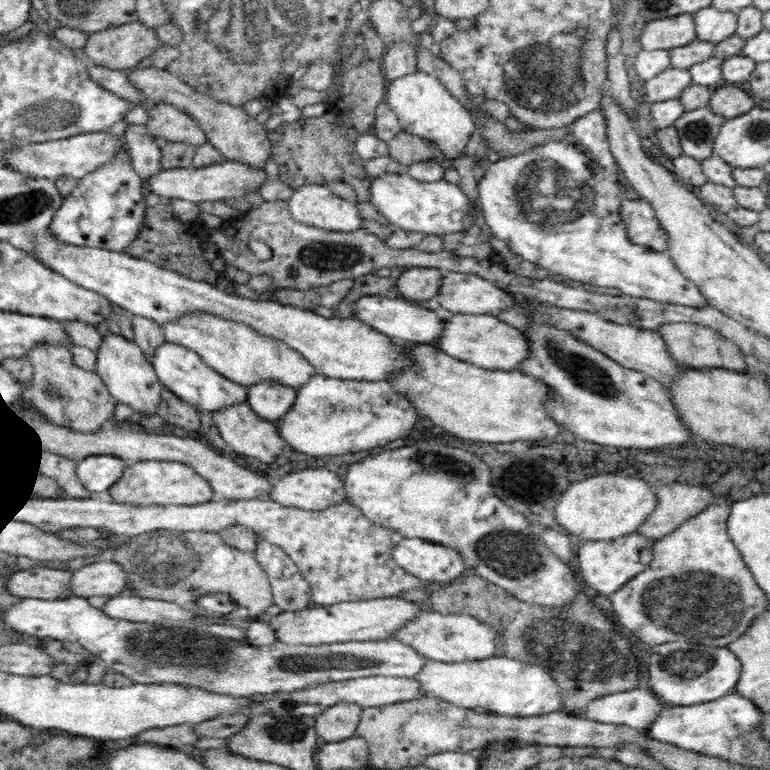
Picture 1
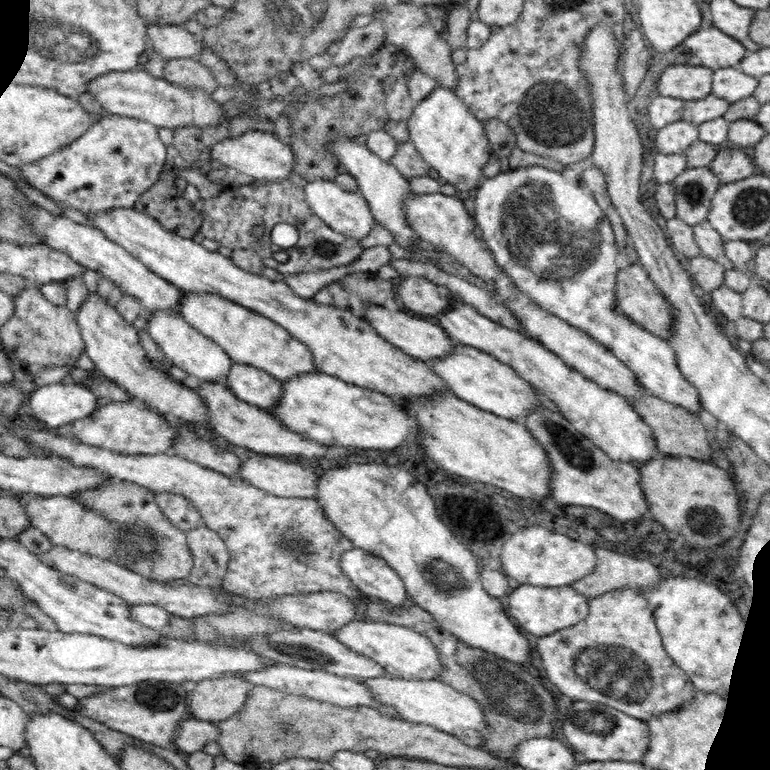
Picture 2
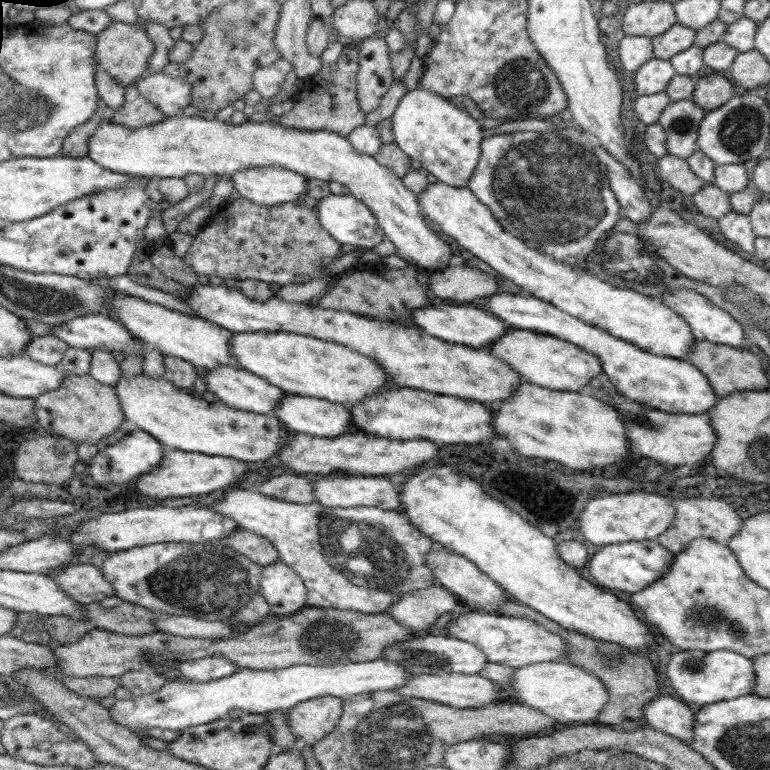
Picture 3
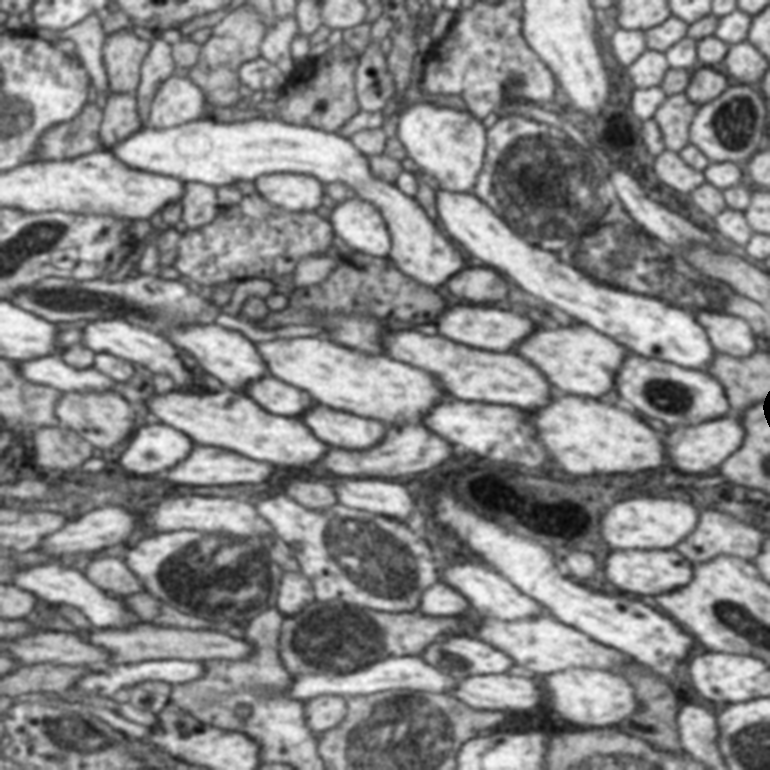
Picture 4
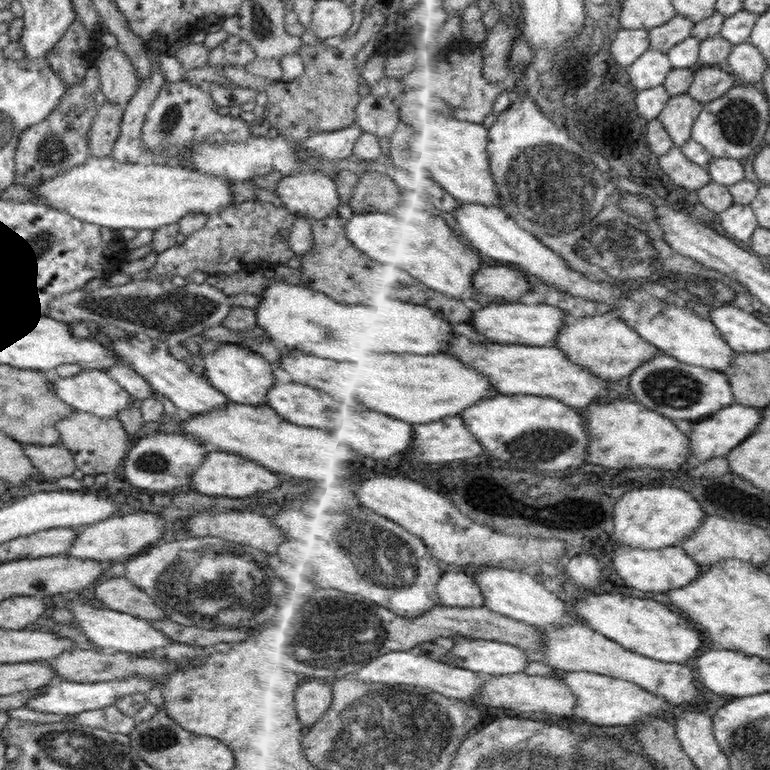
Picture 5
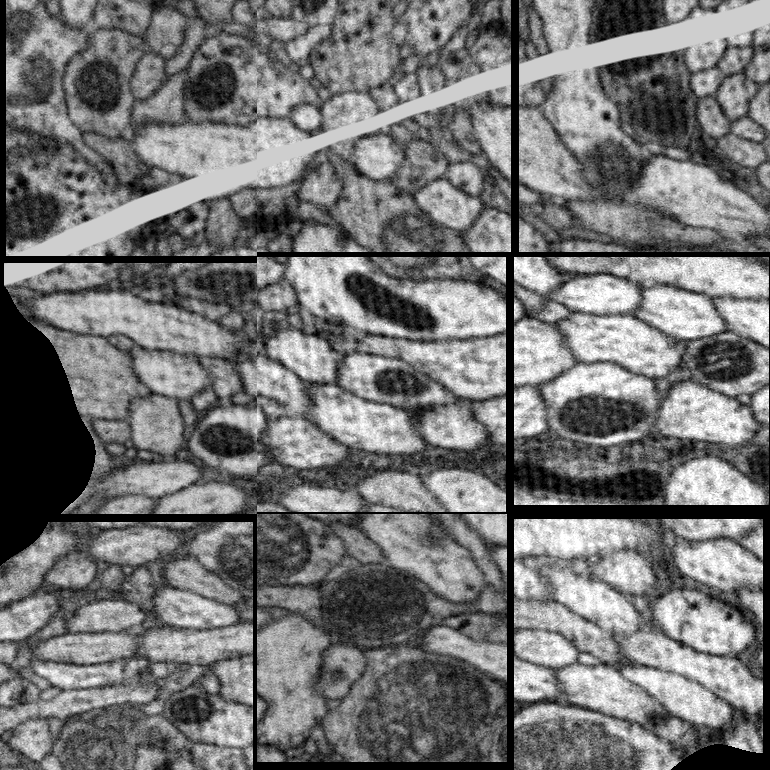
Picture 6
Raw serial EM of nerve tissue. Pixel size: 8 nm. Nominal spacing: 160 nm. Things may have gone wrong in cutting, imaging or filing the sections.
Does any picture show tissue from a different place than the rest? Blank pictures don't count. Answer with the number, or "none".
none

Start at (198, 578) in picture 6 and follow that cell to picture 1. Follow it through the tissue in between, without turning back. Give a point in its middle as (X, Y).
(45, 584)

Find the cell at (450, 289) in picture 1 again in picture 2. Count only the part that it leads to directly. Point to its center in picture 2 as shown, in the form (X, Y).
(610, 421)

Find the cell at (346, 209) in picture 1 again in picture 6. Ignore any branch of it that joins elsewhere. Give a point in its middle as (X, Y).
(454, 209)

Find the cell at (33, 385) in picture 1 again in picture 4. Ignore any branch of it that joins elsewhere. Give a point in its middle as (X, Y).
(101, 419)

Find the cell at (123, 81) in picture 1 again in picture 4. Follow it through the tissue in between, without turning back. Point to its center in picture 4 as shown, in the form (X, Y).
(178, 101)

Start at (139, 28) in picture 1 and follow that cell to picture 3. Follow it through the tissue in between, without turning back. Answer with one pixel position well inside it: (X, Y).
(124, 50)

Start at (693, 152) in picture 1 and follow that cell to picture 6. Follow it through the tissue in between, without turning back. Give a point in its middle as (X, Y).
(735, 95)

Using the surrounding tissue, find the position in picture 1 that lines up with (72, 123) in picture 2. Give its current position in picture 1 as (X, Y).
(50, 192)

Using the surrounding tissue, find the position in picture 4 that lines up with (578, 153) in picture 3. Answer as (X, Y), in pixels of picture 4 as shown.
(575, 148)

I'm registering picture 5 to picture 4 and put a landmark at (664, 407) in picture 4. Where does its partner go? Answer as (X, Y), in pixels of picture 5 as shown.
(663, 397)

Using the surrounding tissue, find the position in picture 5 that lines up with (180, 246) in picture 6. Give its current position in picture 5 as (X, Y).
(121, 279)

